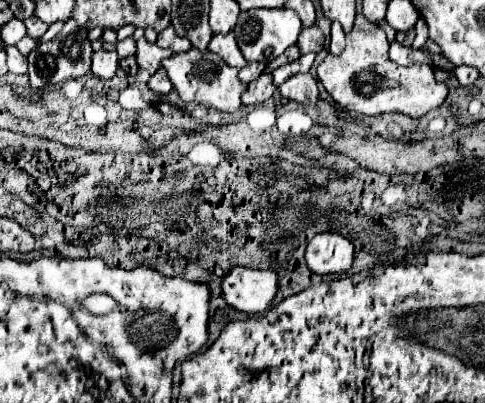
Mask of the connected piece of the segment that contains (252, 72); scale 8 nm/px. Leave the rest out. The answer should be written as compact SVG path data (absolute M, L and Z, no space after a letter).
M249 62L249 64L239 72L239 80L241 80L243 84L249 84L251 80L255 80L255 78L259 78L259 76L263 74L265 66L267 66L267 62L255 62L255 64Z

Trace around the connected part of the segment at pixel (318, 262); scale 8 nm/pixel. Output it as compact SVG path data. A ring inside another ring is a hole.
M335 232L315 234L305 248L305 260L311 272L341 274L351 268L353 244Z

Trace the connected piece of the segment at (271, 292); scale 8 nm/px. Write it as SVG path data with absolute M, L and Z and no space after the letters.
M233 266L223 278L225 302L245 314L265 312L277 292L277 274L271 270L253 270Z

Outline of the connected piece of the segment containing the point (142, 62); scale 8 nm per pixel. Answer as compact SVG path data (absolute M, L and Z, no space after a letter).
M145 38L137 40L137 64L151 74L155 74L161 66L163 58L169 58L173 52L169 48L159 48L157 44L149 44Z

